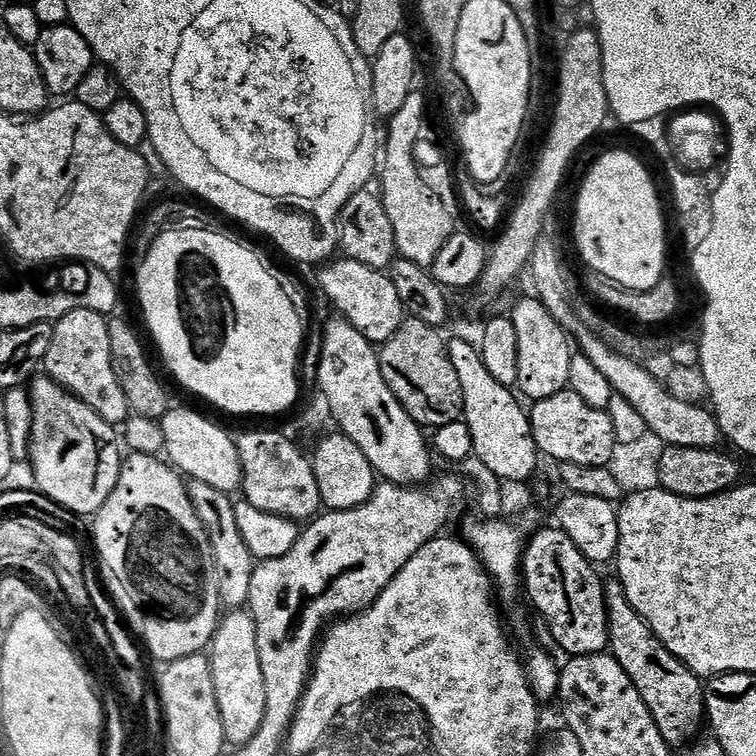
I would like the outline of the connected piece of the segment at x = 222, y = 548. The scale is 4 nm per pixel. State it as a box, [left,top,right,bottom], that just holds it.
[188,480,257,606]

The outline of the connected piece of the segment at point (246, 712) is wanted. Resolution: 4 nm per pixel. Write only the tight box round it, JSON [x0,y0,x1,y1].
[208,609,266,747]

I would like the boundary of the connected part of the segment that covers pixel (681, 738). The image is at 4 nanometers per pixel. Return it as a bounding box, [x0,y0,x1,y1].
[604,578,706,746]

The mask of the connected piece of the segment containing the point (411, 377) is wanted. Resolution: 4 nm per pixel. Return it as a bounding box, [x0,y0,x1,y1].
[378,316,464,430]

